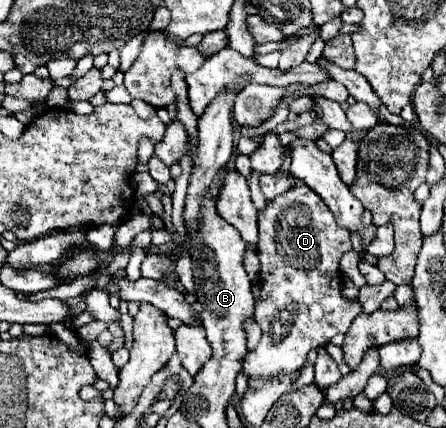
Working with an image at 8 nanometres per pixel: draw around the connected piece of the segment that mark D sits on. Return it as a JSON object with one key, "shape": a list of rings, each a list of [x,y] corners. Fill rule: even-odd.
{"shape":[[[296,181],[294,187],[290,187],[286,193],[278,195],[272,203],[266,203],[266,209],[258,213],[258,257],[260,257],[260,287],[262,287],[262,295],[260,301],[256,303],[256,321],[260,321],[262,327],[262,339],[258,343],[258,347],[254,351],[248,351],[248,355],[244,357],[242,363],[242,373],[246,373],[246,377],[256,379],[256,377],[272,377],[272,375],[284,375],[284,373],[296,373],[302,363],[306,361],[310,349],[314,347],[322,347],[326,345],[334,335],[338,333],[346,333],[348,327],[352,325],[354,317],[360,313],[360,303],[350,303],[342,297],[340,293],[340,271],[338,271],[338,263],[342,259],[344,253],[348,253],[352,249],[352,241],[348,231],[344,231],[344,227],[336,227],[336,217],[332,215],[332,211],[328,211],[328,207],[324,207],[324,201],[320,199],[320,195],[316,195],[308,185]]]}

